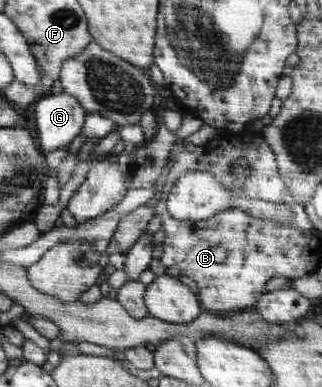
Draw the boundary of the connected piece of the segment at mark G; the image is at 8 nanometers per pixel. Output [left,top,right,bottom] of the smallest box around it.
[29,92,87,155]

